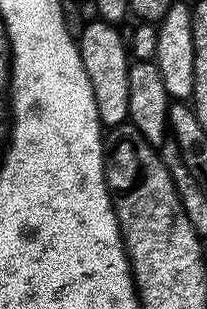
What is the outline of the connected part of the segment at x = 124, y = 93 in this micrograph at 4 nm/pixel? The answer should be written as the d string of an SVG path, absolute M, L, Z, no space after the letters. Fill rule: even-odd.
M87 23L83 35L78 38L80 61L84 65L84 73L88 73L88 81L92 85L92 97L96 97L96 113L103 128L118 127L130 118L128 113L128 73L131 56L128 54L128 43L121 35L119 28L112 23Z

